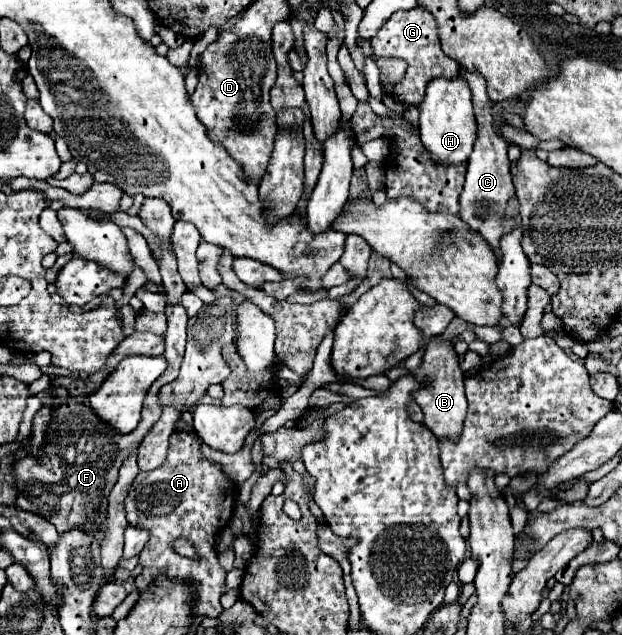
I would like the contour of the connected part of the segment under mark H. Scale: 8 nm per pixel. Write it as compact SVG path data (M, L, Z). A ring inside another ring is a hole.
M461 75L453 79L431 79L431 83L427 85L425 99L419 105L419 131L425 149L437 163L455 165L465 163L469 159L477 135L477 121L471 105L471 89L467 87L467 81Z

